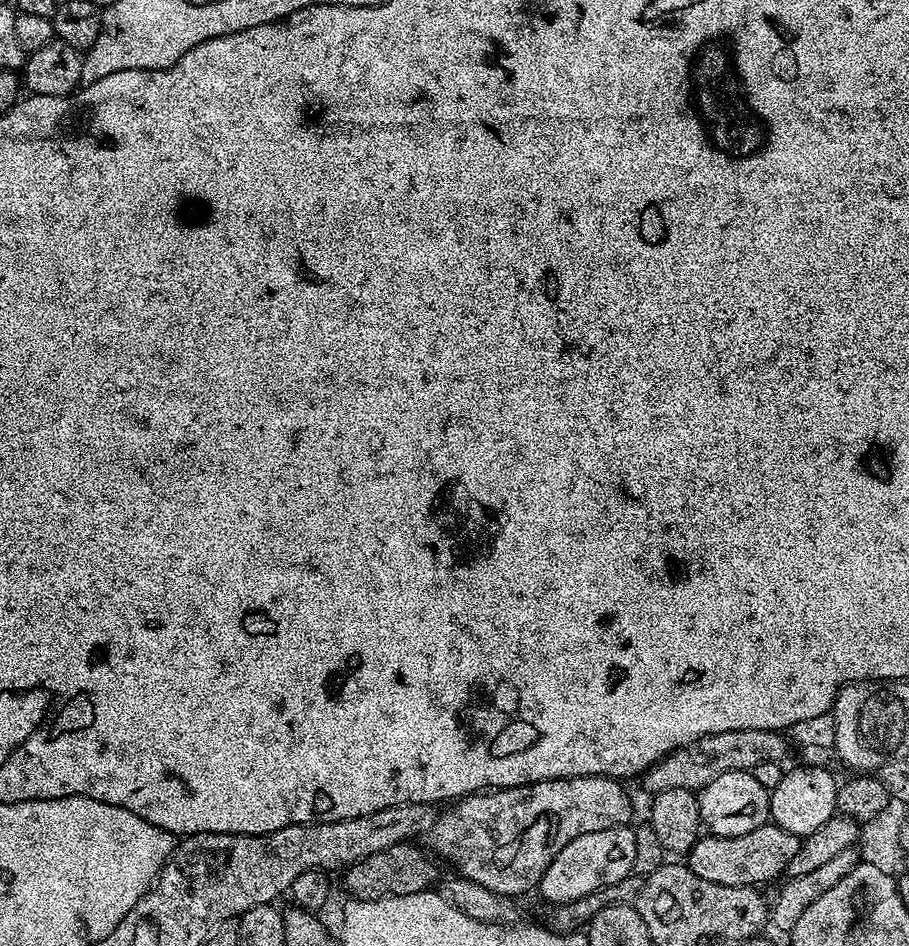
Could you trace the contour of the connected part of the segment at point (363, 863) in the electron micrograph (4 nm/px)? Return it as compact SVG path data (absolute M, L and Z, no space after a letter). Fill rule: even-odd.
M416 842L395 844L393 848L370 854L370 858L362 858L357 864L343 869L344 888L349 892L347 895L354 900L381 900L387 896L405 896L429 891L441 879L441 865L435 855L421 848Z

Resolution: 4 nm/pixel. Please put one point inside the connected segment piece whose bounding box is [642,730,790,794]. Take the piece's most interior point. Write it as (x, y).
(691, 767)

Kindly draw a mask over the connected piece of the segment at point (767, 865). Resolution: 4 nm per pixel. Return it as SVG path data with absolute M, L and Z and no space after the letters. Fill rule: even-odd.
M771 822L758 826L758 830L750 830L750 834L704 834L686 853L686 863L690 871L698 874L698 878L706 878L706 882L743 888L765 886L771 880L779 881L787 873L790 862L794 862L794 854L798 854L800 841L801 837L790 834Z

